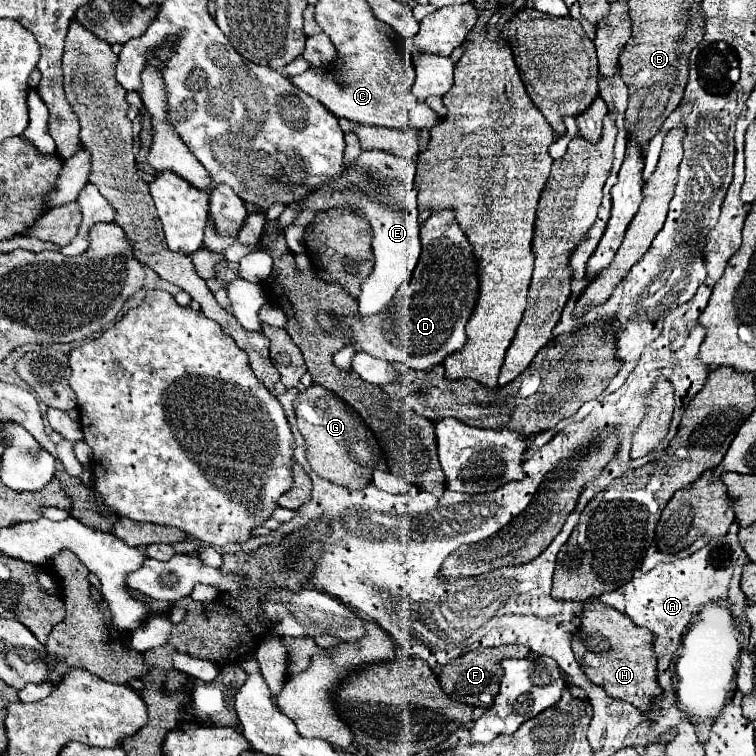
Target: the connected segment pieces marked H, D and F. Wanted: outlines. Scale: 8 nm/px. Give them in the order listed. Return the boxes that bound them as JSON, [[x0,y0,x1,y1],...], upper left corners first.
[[571,601,663,713],[317,209,479,371],[439,645,529,709]]

